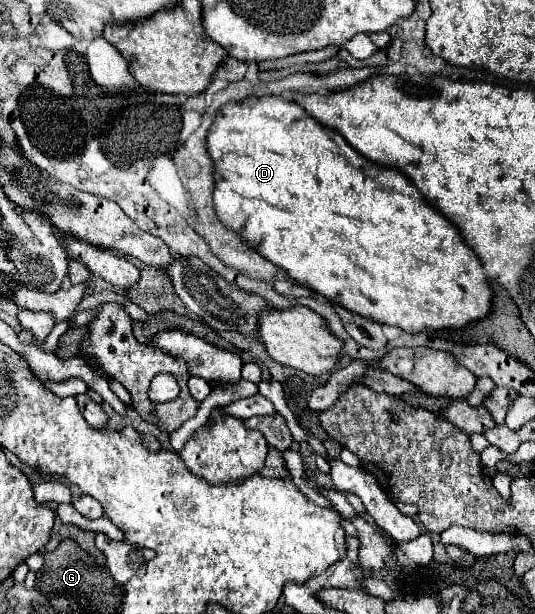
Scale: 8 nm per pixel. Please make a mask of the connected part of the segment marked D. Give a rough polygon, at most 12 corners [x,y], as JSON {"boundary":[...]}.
{"boundary":[[280,96],[208,130],[214,210],[264,260],[406,332],[490,312],[398,170]]}

